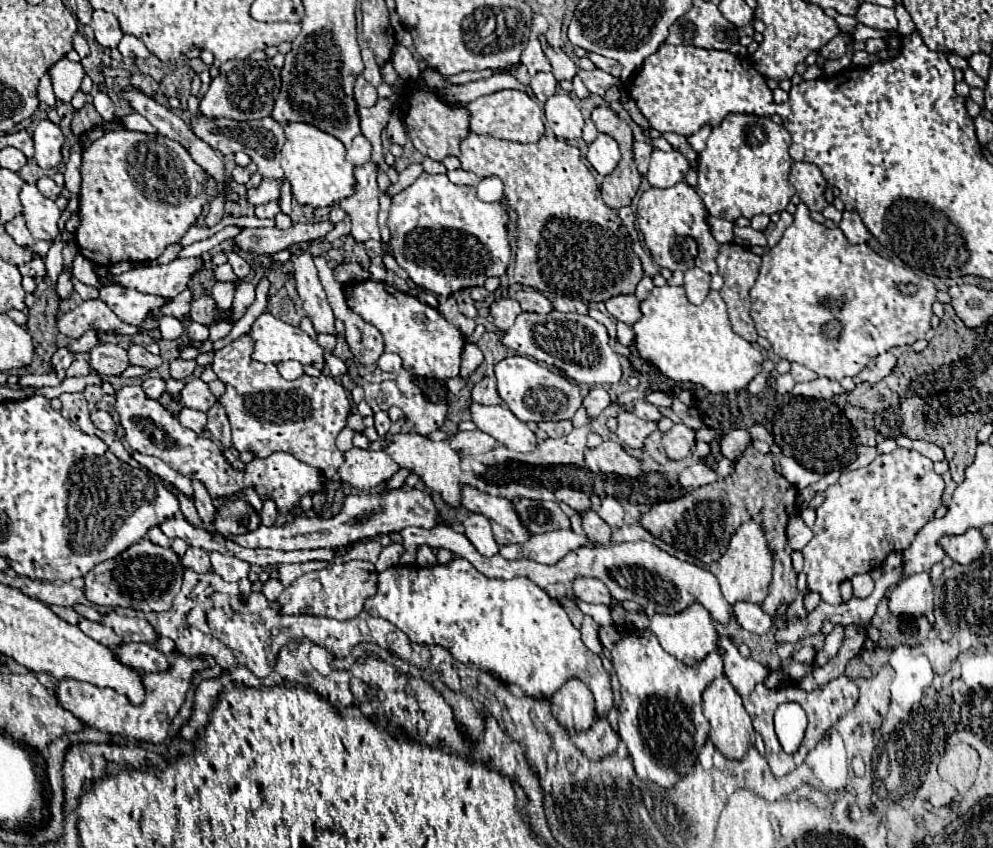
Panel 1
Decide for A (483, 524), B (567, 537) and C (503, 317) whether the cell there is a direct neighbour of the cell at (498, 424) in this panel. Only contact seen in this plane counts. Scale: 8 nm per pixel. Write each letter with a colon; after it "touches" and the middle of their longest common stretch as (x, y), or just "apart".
A: apart
B: apart
C: apart

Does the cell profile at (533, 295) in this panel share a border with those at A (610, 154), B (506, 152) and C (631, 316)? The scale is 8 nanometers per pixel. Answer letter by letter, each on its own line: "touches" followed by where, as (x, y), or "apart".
A: apart
B: touches (534, 288)
C: apart

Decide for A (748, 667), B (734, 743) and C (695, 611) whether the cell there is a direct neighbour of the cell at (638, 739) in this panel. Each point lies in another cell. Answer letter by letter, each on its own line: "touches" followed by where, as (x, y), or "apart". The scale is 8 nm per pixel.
A: touches (721, 664)
B: touches (702, 709)
C: touches (675, 656)

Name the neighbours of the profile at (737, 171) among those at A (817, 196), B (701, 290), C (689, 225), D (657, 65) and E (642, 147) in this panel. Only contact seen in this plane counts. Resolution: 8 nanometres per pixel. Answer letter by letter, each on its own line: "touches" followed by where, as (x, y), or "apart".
A: touches (789, 180)
B: apart
C: touches (702, 200)
D: touches (741, 113)
E: apart

